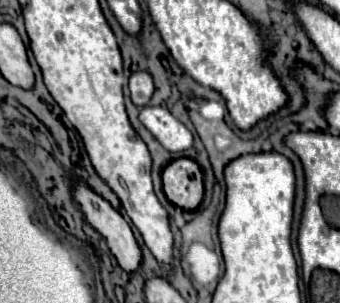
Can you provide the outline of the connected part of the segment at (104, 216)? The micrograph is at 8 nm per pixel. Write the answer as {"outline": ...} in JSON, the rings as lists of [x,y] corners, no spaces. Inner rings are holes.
{"outline":[[[84,182],[74,184],[74,198],[84,212],[86,222],[108,240],[120,268],[126,272],[138,272],[142,266],[142,250],[134,238],[132,226],[124,220],[124,216]]]}

